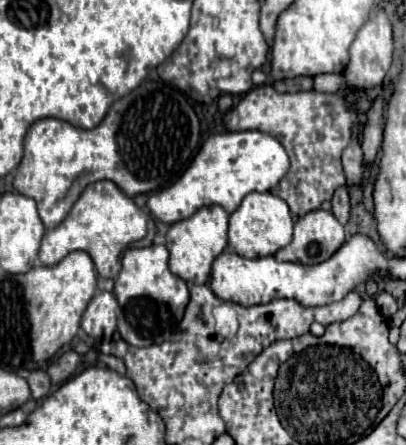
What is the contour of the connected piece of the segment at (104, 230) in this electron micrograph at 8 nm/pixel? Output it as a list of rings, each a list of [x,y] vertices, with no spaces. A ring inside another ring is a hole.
[[[96,181],[84,189],[80,199],[70,209],[68,217],[54,229],[46,231],[38,259],[44,265],[56,265],[72,251],[86,251],[100,277],[116,279],[122,269],[122,253],[146,235],[148,215],[112,181]]]

